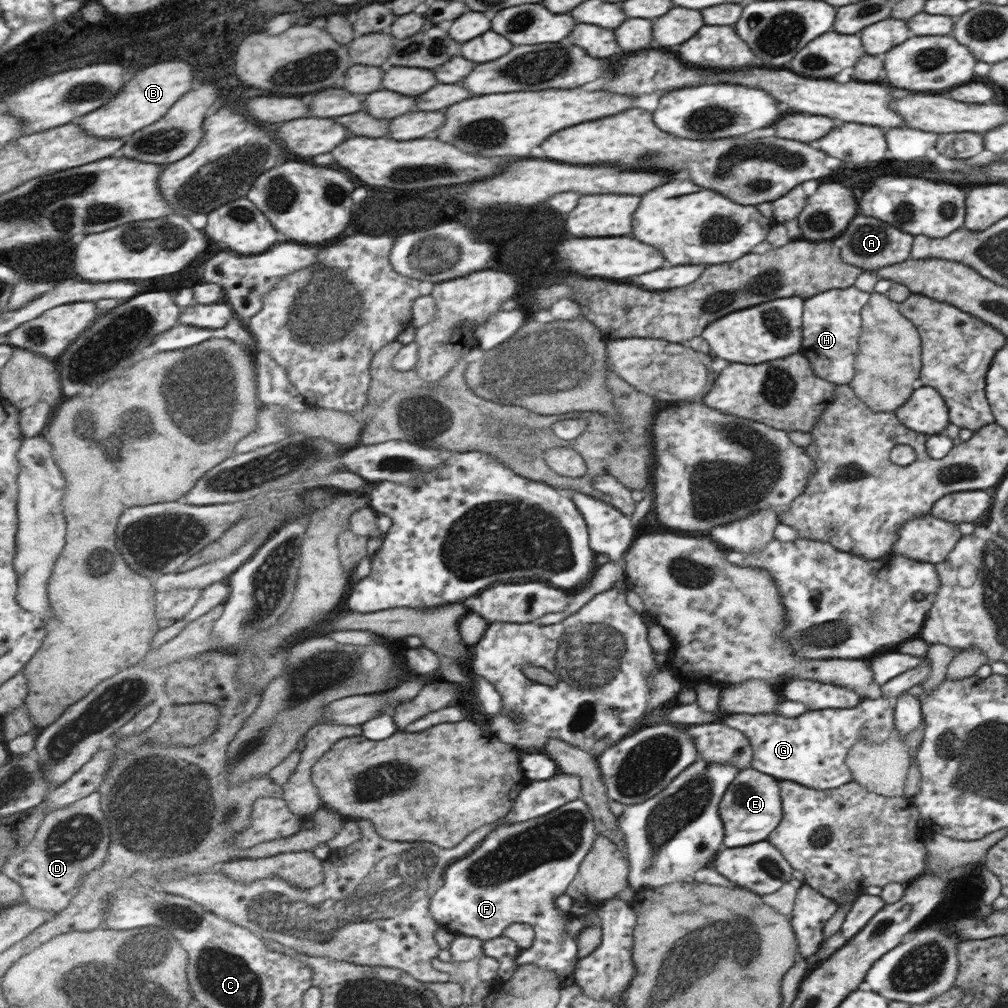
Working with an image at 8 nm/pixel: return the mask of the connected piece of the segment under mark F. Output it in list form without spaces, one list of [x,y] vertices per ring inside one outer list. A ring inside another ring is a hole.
[[[581,798],[565,803],[542,817],[512,825],[499,825],[467,856],[446,868],[442,886],[430,898],[430,915],[439,922],[439,926],[455,936],[472,936],[482,941],[498,937],[510,924],[528,924],[533,929],[534,937],[529,948],[518,952],[517,966],[538,965],[539,968],[553,971],[561,980],[561,988],[569,986],[573,983],[574,967],[579,959],[577,940],[567,931],[572,916],[559,914],[553,908],[553,898],[561,896],[569,882],[574,880],[573,876],[577,876],[577,866],[586,858],[597,836],[593,814]]]

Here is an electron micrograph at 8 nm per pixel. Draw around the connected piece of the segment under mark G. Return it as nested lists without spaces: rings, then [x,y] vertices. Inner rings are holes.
[[[883,697],[878,699],[862,698],[861,702],[855,707],[806,711],[793,718],[782,717],[775,713],[756,715],[726,714],[721,722],[731,728],[739,729],[749,738],[753,750],[751,768],[767,773],[778,781],[788,780],[802,784],[807,788],[832,789],[841,787],[842,784],[853,780],[853,773],[850,772],[845,761],[850,748],[857,745],[859,739],[863,739],[865,744],[883,744],[883,741],[889,738],[894,728],[894,710],[891,709],[891,706]]]

